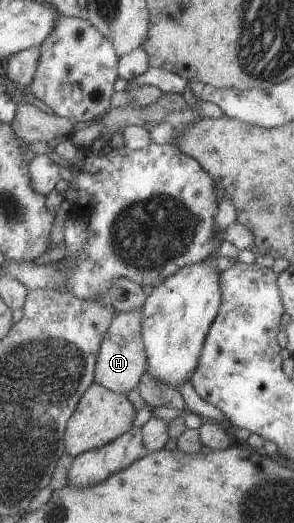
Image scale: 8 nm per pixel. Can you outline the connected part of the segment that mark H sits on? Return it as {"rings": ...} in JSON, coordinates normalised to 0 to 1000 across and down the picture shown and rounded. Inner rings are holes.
{"rings":[[[480,591],[395,597],[337,656],[320,730],[374,748],[432,755],[463,742],[480,713],[497,707],[497,677],[476,633],[480,598]]]}

